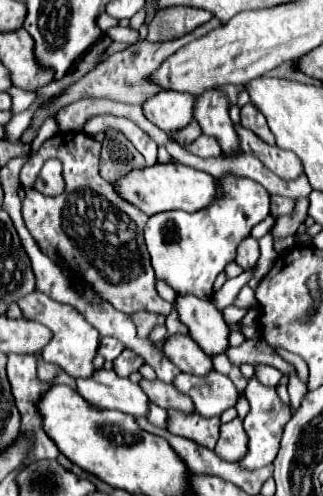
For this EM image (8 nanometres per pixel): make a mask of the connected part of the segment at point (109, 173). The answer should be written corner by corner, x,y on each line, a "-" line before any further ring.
115,129
105,131
105,141
101,149
101,165
99,165
101,177
115,185
121,177
125,177
137,167
145,167
145,159
131,145
131,141

